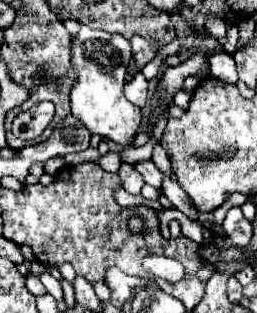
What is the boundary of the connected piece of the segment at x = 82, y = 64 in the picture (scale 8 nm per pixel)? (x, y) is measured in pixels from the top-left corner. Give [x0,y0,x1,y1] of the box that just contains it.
[70,24,142,144]

